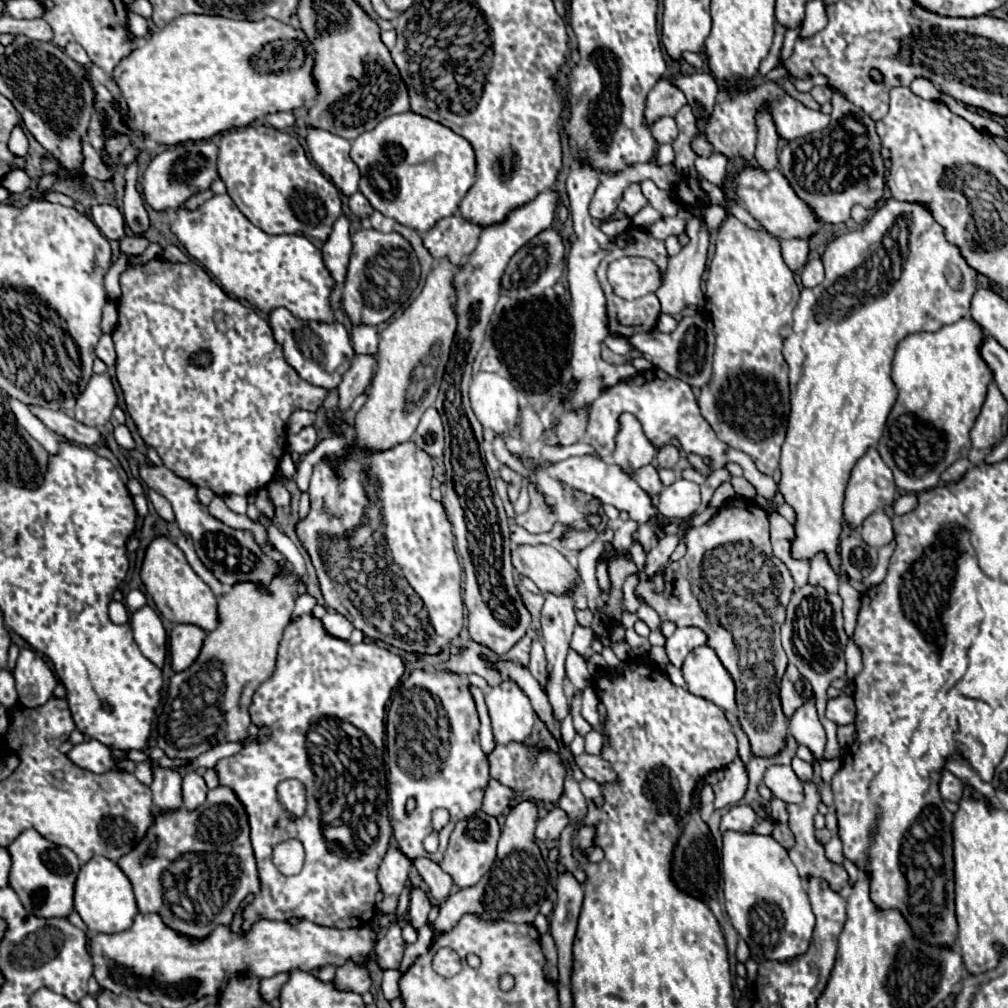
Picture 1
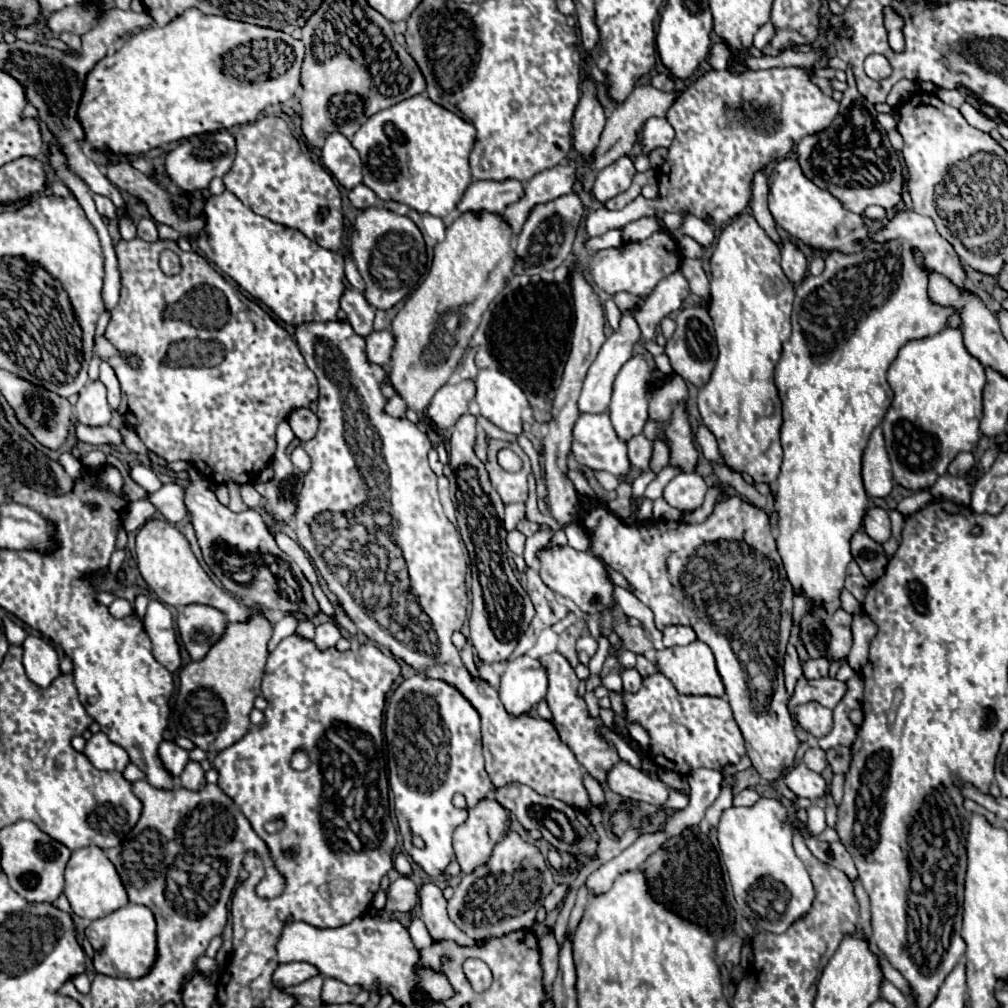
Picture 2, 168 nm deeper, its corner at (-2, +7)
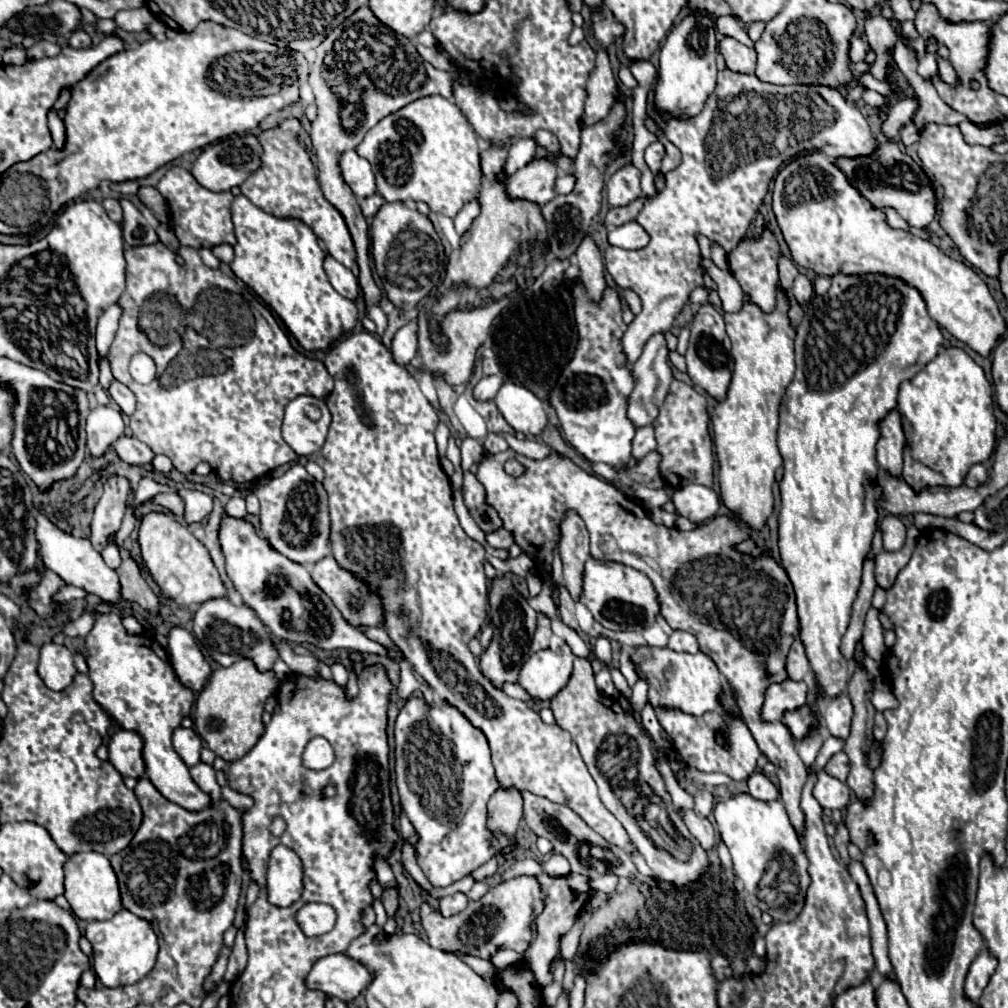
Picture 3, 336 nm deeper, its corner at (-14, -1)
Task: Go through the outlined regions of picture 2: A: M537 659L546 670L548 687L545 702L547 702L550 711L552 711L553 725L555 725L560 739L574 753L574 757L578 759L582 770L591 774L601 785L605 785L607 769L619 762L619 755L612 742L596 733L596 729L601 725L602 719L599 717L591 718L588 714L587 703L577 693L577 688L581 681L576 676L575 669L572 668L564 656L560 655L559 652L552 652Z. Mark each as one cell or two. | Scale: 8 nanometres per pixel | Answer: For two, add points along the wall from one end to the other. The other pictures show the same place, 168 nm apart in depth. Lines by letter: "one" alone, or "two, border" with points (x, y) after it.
A: one

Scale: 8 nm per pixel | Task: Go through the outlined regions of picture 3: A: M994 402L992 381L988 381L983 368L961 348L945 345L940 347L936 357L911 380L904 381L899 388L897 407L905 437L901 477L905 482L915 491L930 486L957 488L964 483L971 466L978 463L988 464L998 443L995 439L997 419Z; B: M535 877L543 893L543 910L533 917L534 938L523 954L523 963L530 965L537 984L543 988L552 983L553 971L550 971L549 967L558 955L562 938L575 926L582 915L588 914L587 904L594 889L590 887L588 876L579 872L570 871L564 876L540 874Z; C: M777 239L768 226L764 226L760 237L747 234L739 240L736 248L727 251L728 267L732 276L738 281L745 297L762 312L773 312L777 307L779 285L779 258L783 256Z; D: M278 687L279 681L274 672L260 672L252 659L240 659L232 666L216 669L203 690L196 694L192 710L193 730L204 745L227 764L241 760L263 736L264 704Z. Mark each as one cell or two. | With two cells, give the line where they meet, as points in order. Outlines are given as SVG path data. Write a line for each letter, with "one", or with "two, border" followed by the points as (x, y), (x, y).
A: one
B: one
C: one
D: one

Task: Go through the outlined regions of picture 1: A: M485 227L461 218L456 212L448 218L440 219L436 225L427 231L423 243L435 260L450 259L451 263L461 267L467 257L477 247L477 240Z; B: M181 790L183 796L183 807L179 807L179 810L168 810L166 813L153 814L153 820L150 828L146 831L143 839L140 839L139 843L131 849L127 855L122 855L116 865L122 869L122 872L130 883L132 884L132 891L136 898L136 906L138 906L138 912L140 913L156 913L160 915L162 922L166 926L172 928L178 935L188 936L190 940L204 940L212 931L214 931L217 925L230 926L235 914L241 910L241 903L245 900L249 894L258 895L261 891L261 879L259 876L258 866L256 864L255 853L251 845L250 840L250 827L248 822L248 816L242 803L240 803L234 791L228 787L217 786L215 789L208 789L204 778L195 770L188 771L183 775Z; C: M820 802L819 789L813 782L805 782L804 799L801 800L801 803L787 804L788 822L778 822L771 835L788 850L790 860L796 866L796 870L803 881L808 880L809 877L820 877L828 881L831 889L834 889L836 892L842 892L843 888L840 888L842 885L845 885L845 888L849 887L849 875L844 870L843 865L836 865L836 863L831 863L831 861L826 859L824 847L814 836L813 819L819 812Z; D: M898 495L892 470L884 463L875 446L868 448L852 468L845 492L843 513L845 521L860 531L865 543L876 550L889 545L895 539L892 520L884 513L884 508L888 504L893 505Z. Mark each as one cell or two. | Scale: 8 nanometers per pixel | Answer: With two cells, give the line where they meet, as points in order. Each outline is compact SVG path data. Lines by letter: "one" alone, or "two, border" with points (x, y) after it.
A: one
B: two, border (209, 790), (206, 793), (205, 799), (194, 809), (190, 810), (183, 807)
C: two, border (787, 823), (794, 838), (794, 843), (789, 850)
D: two, border (883, 510), (872, 512), (861, 523), (860, 530)

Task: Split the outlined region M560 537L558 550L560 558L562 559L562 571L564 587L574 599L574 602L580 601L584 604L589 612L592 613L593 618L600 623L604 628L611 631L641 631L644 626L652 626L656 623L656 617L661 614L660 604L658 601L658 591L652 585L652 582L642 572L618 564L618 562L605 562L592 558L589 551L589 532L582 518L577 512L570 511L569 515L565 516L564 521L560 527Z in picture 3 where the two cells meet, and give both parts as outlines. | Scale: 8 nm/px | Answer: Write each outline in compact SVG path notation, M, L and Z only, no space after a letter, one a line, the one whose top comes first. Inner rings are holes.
M570 511L560 527L558 550L562 559L564 587L574 599L581 600L585 564L591 557L589 551L589 532L577 512Z
M592 557L585 564L580 602L590 610L597 623L616 632L640 632L644 626L655 624L656 617L661 614L658 591L642 572L618 562L605 562Z

